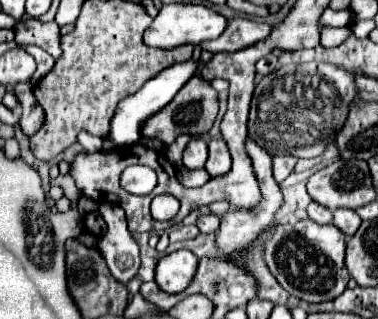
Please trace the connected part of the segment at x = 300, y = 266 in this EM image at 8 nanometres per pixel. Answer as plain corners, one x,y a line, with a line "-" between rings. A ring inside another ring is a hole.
308,218
296,222
294,226
276,226
272,238
264,246
264,260
280,286
292,296
306,302
334,300
346,290
350,280
344,266
344,238
346,236
334,224
320,226

